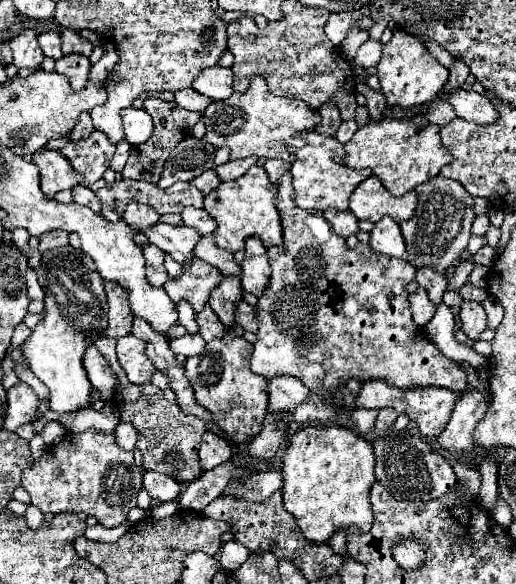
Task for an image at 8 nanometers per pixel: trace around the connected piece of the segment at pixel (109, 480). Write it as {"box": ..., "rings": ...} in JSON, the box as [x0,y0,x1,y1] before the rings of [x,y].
{"box":[21,430,143,528],"rings":[[[87,430],[87,432],[81,432],[81,434],[67,432],[67,434],[61,438],[59,444],[49,446],[49,448],[43,452],[43,456],[33,464],[33,468],[27,468],[27,470],[23,472],[21,486],[29,492],[31,504],[37,506],[43,514],[57,514],[57,512],[69,512],[69,510],[73,510],[73,512],[85,512],[87,516],[95,516],[101,526],[105,526],[105,528],[115,528],[115,526],[123,524],[125,518],[127,518],[127,514],[129,514],[129,510],[137,506],[137,494],[139,494],[139,490],[143,488],[143,470],[141,470],[139,466],[133,466],[133,454],[127,452],[127,450],[123,450],[123,448],[119,448],[119,446],[115,444],[115,438],[113,438],[111,434],[101,434],[101,432],[97,432],[97,430]]]}

